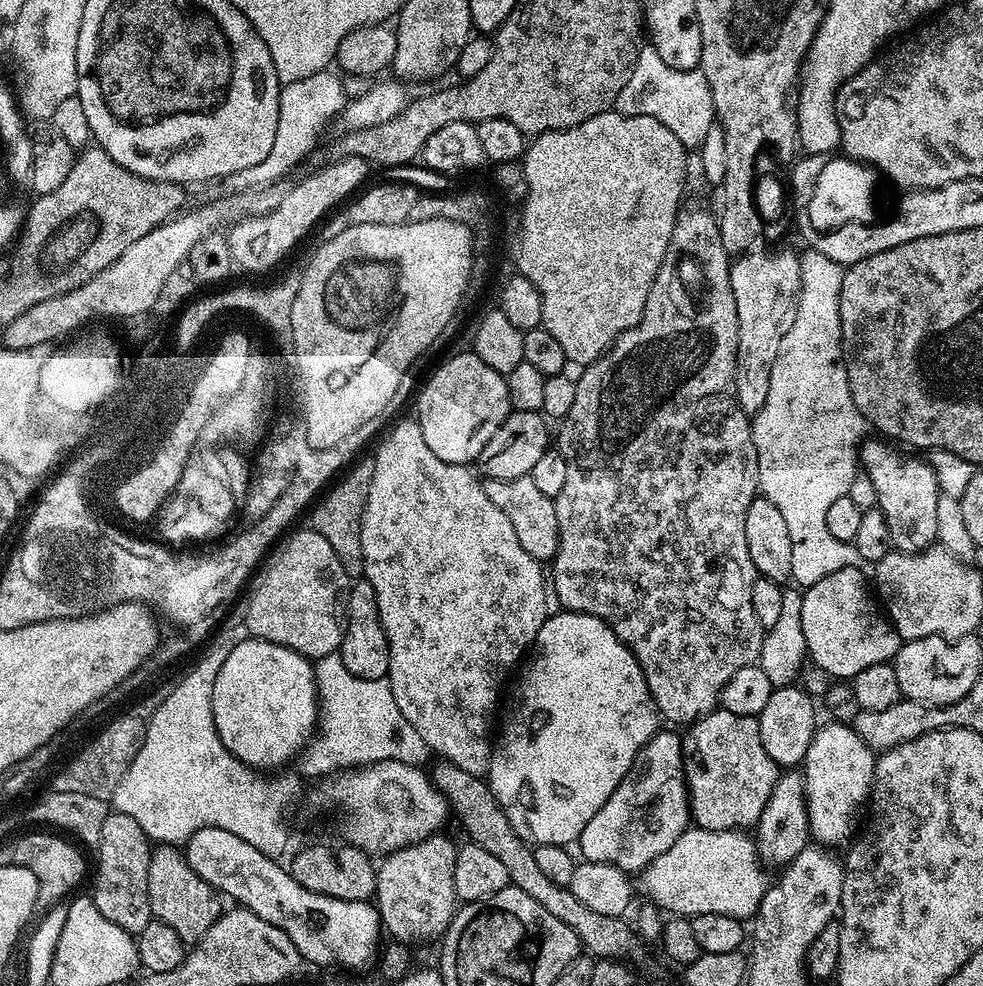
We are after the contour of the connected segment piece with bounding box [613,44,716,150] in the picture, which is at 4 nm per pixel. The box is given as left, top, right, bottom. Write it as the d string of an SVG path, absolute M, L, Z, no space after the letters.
M650 44L643 45L638 62L630 74L629 81L613 104L613 109L626 117L654 117L672 130L685 146L685 149L697 149L710 126L716 122L713 95L709 83L700 69L690 71L674 70L659 57Z

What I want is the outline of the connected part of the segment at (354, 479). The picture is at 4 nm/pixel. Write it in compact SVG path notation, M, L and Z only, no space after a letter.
M363 458L357 459L331 487L315 501L314 507L311 509L311 512L313 512L310 526L318 534L322 534L322 538L326 538L326 542L330 542L334 554L338 554L338 562L341 563L343 572L347 574L350 580L359 579L364 572L362 534L360 531L362 530L362 514L366 506L370 482L374 478L374 459L362 459Z

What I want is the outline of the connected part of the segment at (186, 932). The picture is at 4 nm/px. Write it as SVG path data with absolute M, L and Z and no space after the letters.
M171 844L153 847L148 893L153 917L170 926L170 930L177 931L178 938L182 938L188 946L199 944L222 911L221 897L216 889L210 887L202 878L198 878L198 874L190 870L190 862L184 857L183 851Z

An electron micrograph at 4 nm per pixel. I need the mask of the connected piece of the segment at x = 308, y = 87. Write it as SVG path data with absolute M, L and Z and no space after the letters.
M325 70L318 74L310 74L310 78L301 78L299 82L290 82L280 89L278 102L278 131L274 133L274 146L270 146L270 154L258 166L250 166L250 170L242 170L238 174L224 176L221 180L211 181L207 185L209 199L233 196L237 192L250 192L257 188L275 185L286 175L308 151L311 153L312 132L320 132L324 123L339 115L346 103L343 94L341 77L335 71Z

